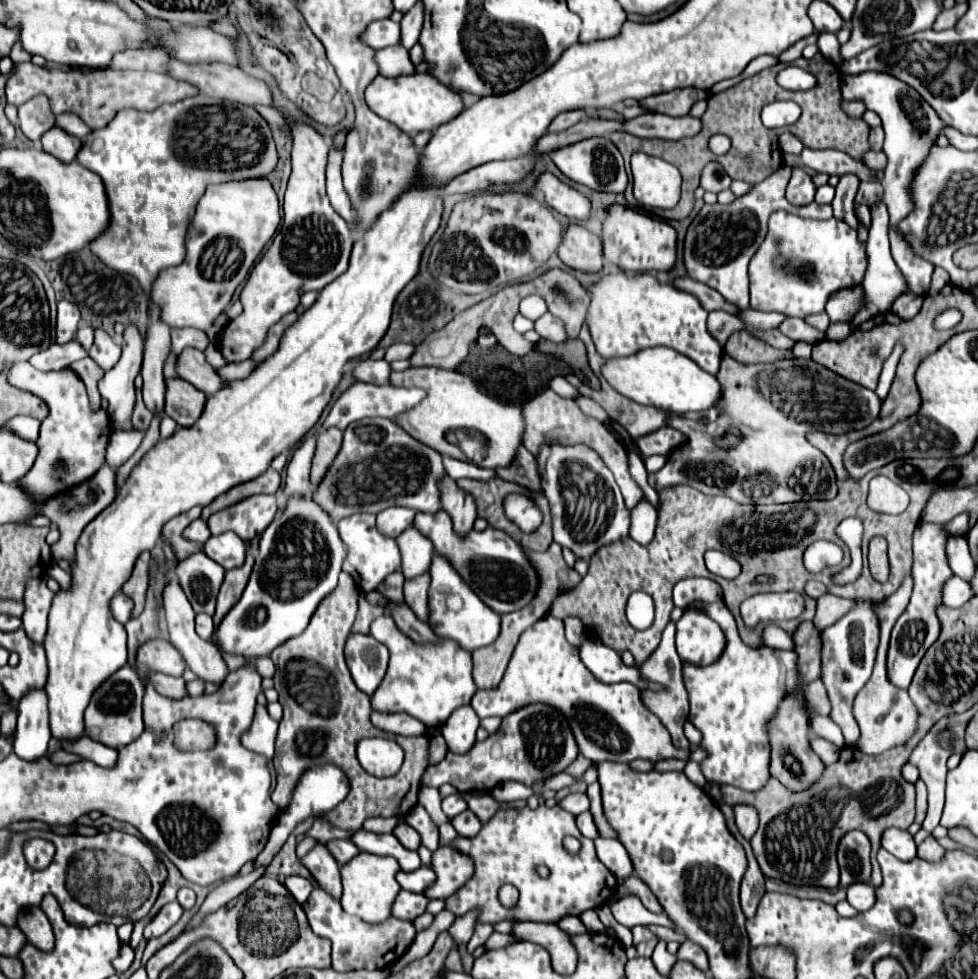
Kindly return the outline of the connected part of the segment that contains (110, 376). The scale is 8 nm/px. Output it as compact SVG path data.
M137 327L125 329L123 355L113 369L109 369L99 383L101 397L109 401L109 415L119 425L121 431L133 431L131 415L135 407L135 387L133 381L141 371L143 341Z

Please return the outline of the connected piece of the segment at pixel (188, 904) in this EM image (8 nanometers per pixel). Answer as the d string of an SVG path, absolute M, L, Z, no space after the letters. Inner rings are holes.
M183 887L183 889L179 891L179 895L177 895L177 901L181 903L183 909L191 909L191 907L195 905L195 893L193 893L193 889Z

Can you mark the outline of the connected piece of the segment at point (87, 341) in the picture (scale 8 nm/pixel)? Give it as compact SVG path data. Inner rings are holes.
M81 321L75 339L83 345L83 349L89 349L91 347L91 341L93 341L93 329L91 329L91 325L87 325L85 321Z

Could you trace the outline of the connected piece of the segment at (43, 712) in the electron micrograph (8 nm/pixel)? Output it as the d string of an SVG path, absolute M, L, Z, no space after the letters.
M29 689L19 699L17 709L19 721L13 751L25 761L35 761L37 757L47 755L47 743L51 739L45 689Z

